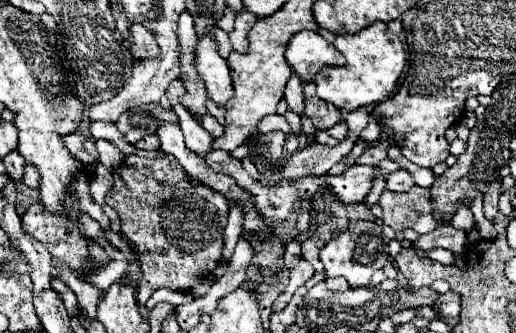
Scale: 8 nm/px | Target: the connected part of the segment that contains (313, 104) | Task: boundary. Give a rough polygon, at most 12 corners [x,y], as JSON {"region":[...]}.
{"region":[[302,85],[304,113],[318,131],[342,123],[338,107],[316,97],[316,85]]}

